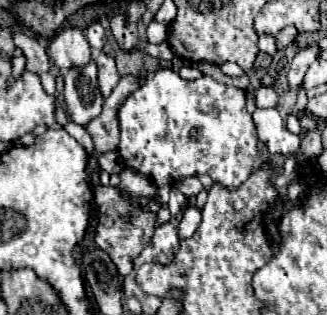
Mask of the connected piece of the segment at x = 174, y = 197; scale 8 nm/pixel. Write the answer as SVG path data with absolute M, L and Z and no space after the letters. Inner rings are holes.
M171 190L169 210L171 210L171 216L173 216L173 218L175 218L175 214L177 214L177 212L181 212L181 210L183 210L185 202L187 202L187 198L185 198L185 196L183 196L179 190Z

